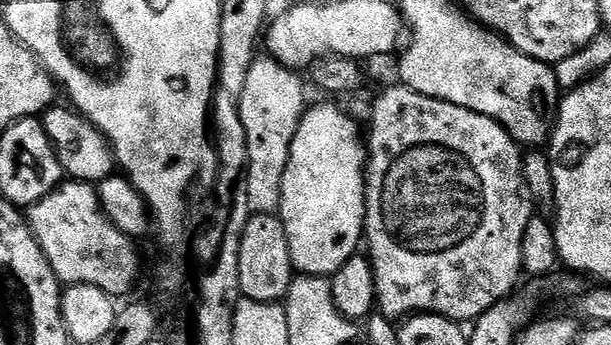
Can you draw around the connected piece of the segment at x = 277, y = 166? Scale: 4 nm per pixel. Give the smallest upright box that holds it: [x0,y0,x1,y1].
[241,59,307,214]

